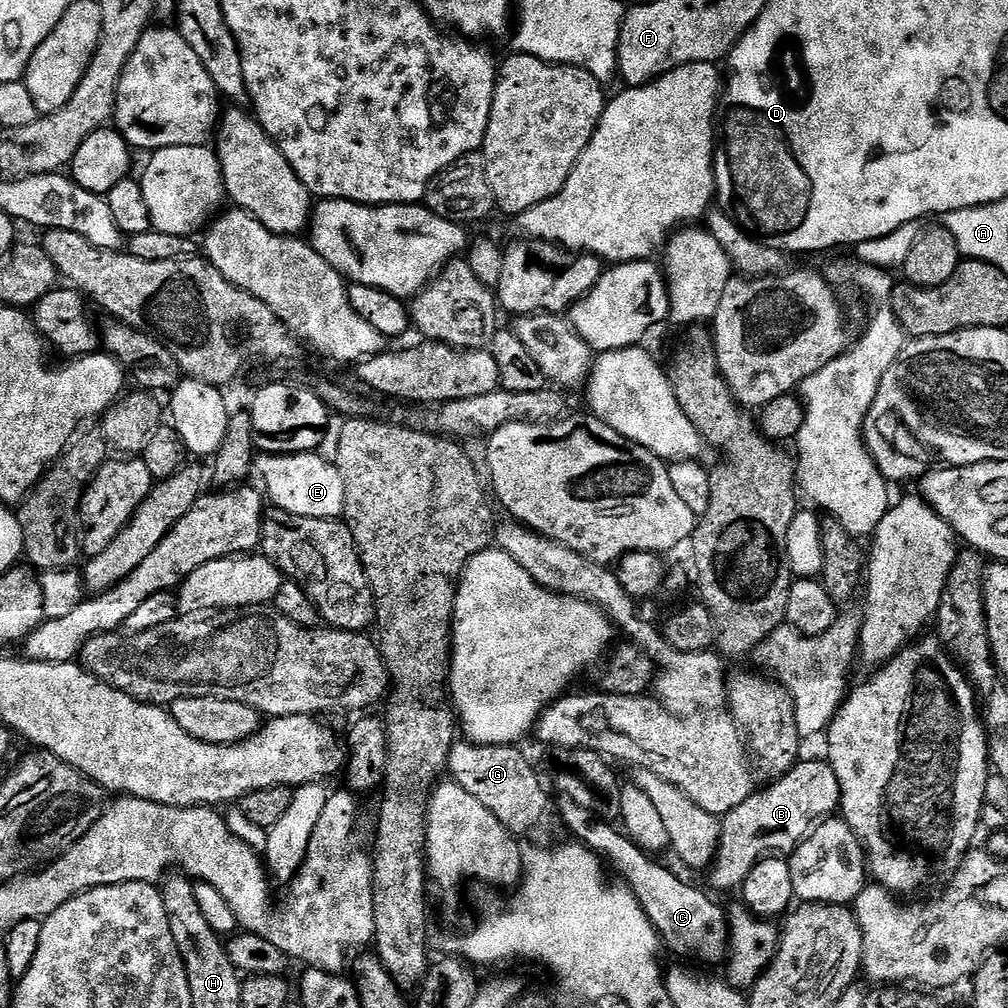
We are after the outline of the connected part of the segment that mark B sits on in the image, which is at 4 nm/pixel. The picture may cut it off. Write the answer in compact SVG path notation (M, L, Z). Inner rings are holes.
M801 759L785 776L771 781L764 789L753 791L742 806L734 806L720 820L720 841L716 857L712 860L711 868L707 869L708 880L720 892L728 892L731 888L739 889L746 882L750 870L759 860L777 854L791 854L797 846L804 841L805 836L817 824L829 819L840 807L840 787L834 770L828 765L827 759L804 760Z

